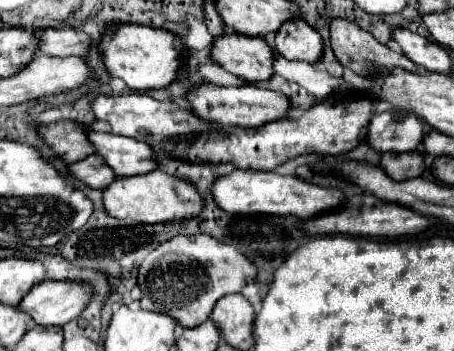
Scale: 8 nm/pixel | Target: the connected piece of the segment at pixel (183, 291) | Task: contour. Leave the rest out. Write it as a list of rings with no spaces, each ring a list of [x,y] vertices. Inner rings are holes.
[[[178,235],[162,243],[140,265],[138,285],[142,289],[140,307],[154,313],[166,313],[182,327],[196,327],[212,315],[216,301],[230,293],[240,293],[248,281],[258,277],[258,267],[236,247],[230,247],[210,235]]]

